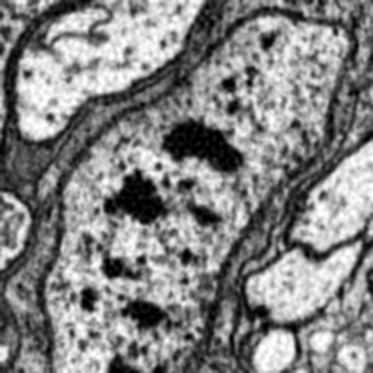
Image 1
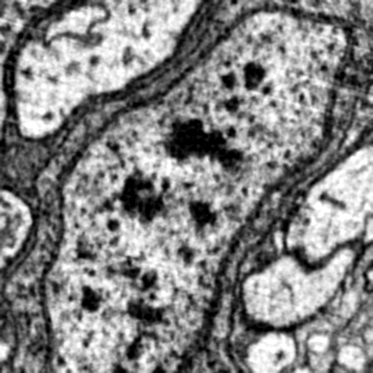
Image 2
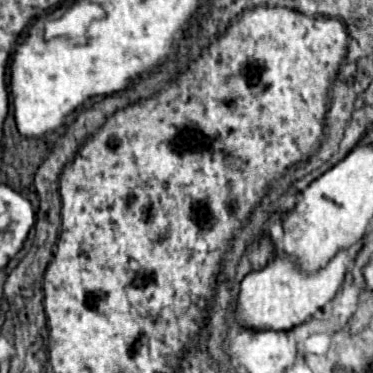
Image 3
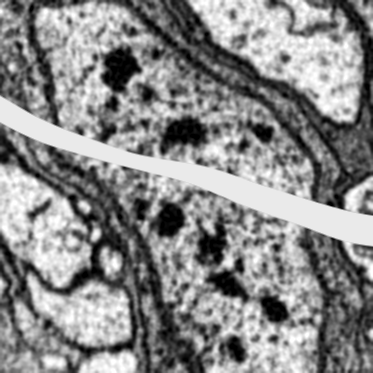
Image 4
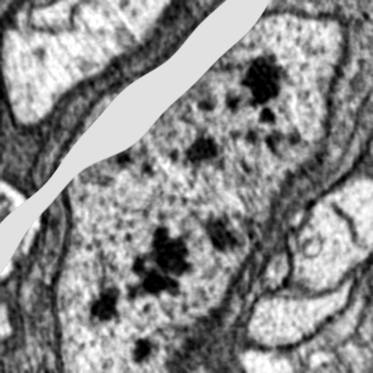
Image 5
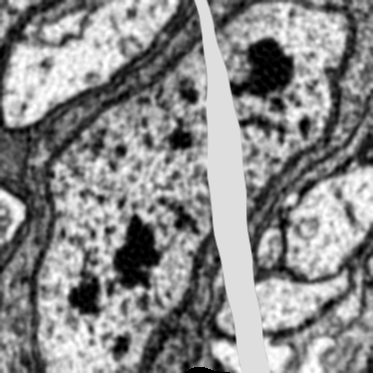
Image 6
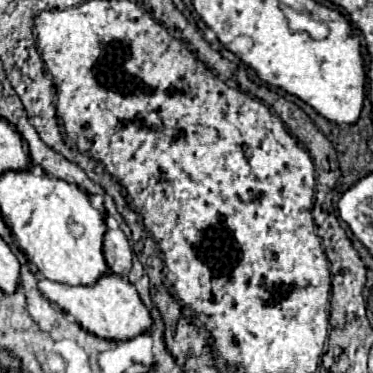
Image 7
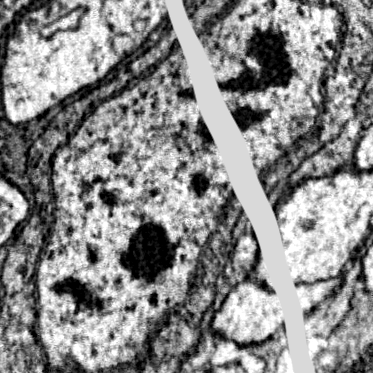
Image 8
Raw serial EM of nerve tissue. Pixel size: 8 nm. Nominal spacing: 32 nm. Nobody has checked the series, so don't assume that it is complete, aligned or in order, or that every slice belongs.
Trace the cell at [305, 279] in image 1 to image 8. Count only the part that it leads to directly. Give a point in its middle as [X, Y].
[251, 314]

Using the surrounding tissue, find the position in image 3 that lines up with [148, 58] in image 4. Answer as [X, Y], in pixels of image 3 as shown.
[225, 62]

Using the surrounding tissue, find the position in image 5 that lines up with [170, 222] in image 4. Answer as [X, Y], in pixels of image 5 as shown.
[221, 238]

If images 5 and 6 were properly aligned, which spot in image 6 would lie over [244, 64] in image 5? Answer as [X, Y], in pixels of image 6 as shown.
[243, 51]

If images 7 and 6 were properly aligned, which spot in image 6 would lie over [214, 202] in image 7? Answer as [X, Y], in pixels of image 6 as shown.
[143, 206]

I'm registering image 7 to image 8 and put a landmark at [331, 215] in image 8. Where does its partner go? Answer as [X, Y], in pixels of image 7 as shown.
[53, 219]

